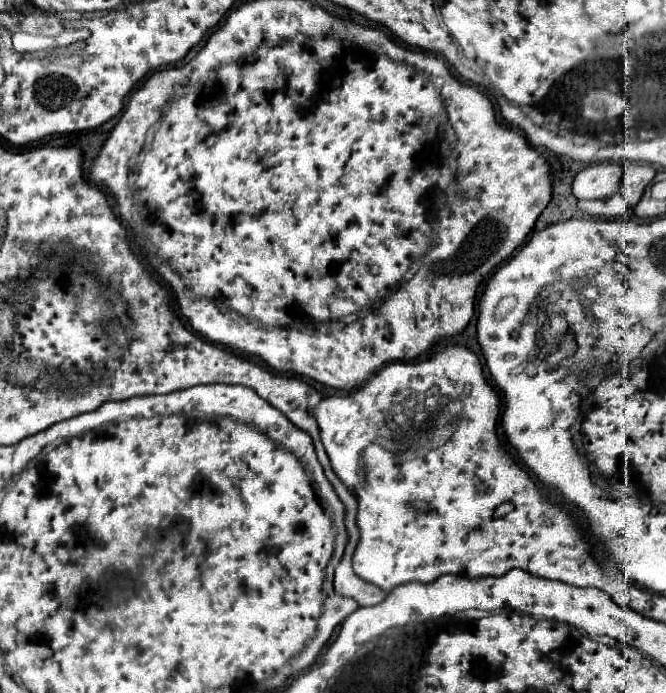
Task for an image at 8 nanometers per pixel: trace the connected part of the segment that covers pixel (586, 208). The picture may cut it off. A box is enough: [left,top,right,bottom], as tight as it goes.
[577,192,631,218]

